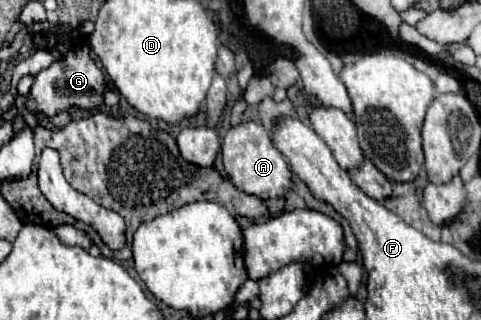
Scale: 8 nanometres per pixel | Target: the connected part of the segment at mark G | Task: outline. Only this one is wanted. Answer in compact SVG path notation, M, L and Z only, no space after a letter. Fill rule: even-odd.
M74 48L74 50L70 50L68 56L54 60L48 68L40 70L34 76L34 84L28 94L28 106L30 106L32 114L36 114L36 116L44 114L46 118L52 118L58 112L68 110L72 106L76 106L80 110L94 110L96 106L100 106L104 102L106 88L108 88L106 76L104 76L102 68L96 64L96 60L90 58L90 50Z

